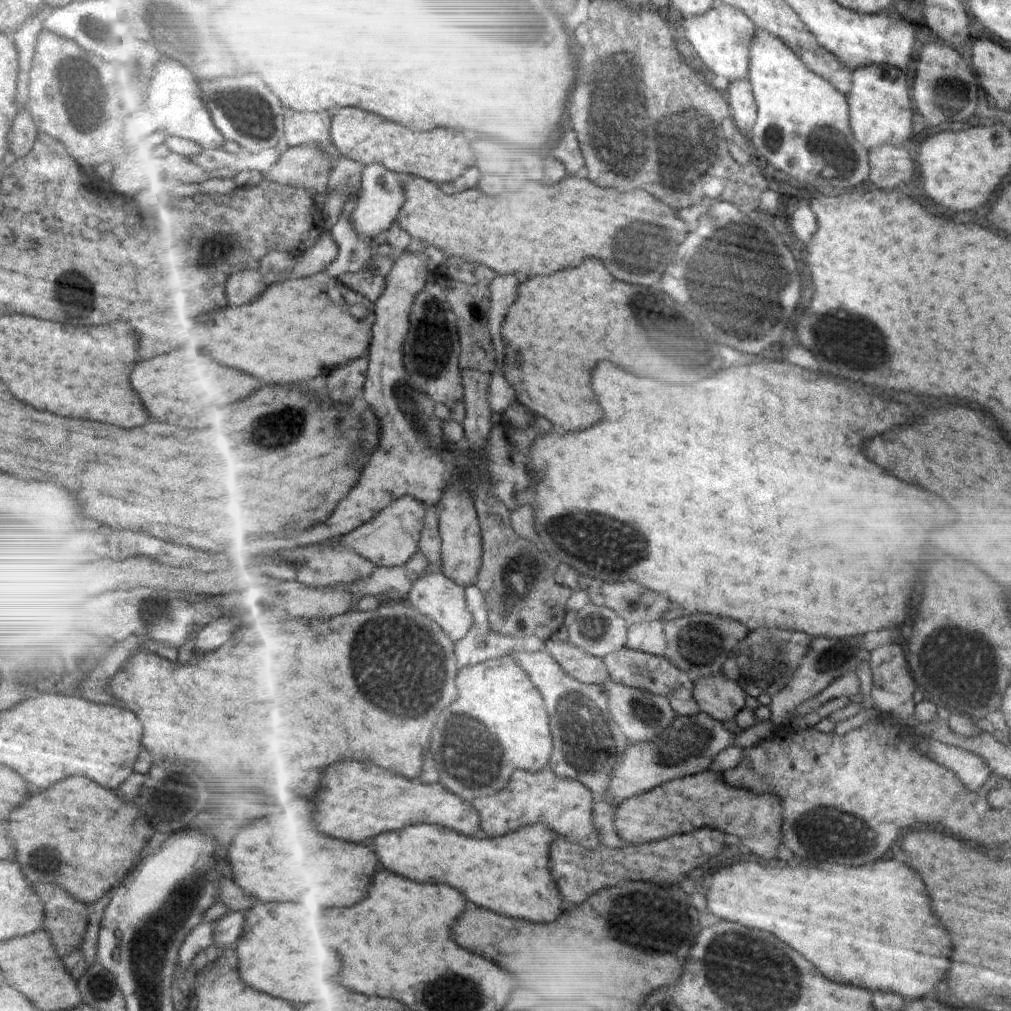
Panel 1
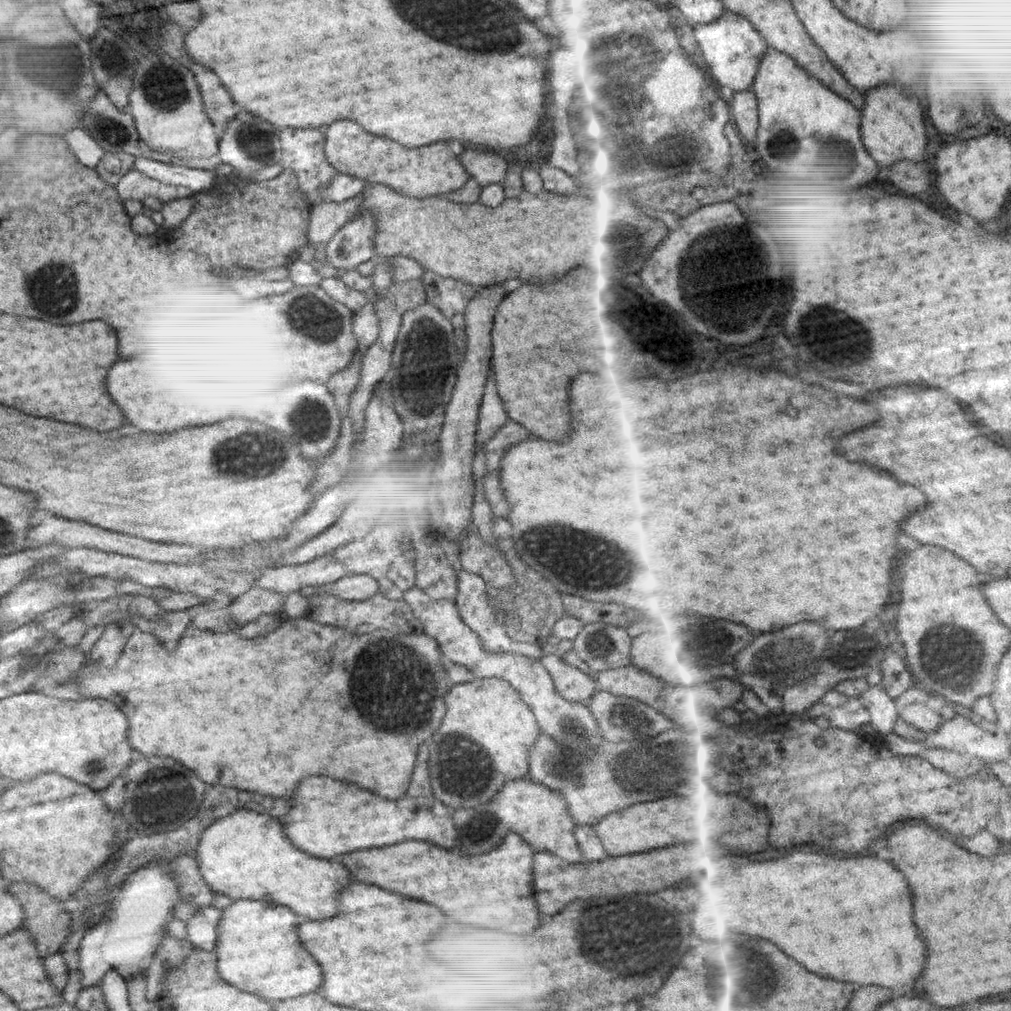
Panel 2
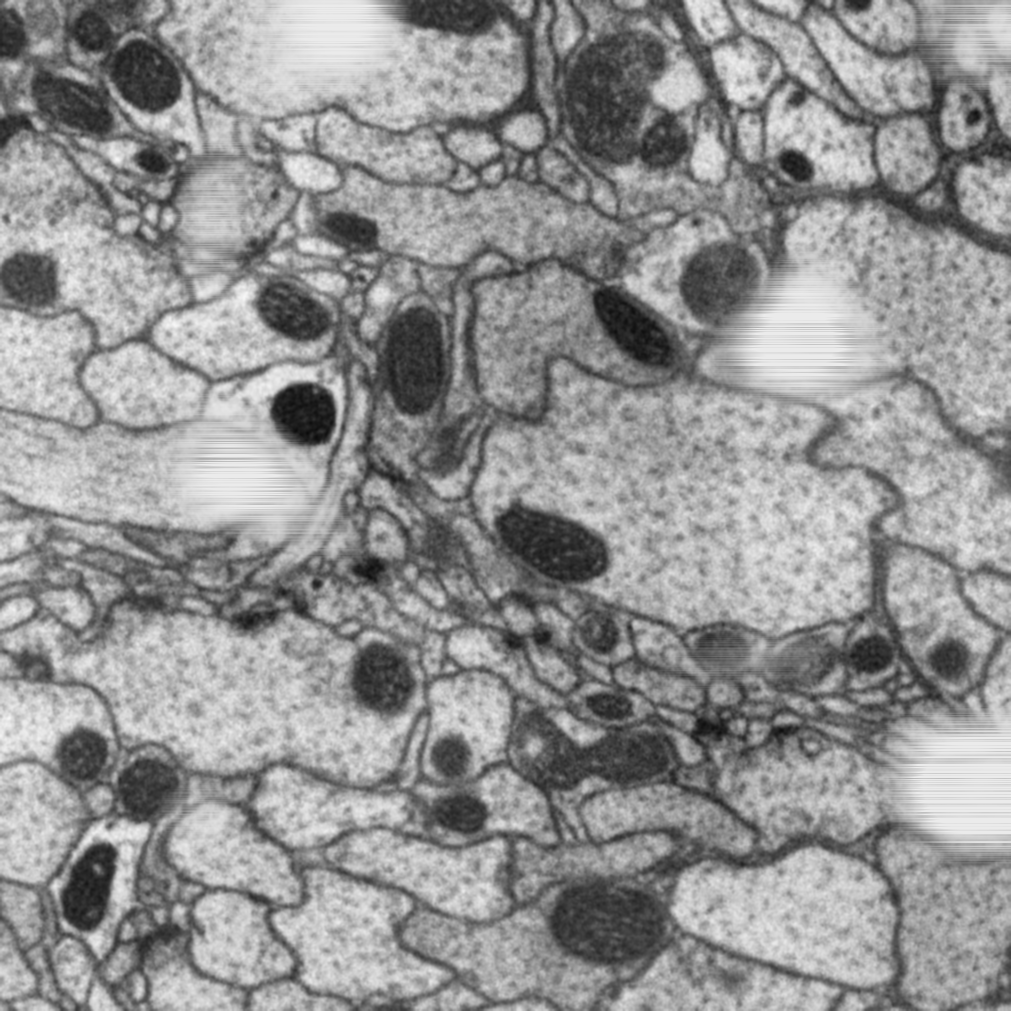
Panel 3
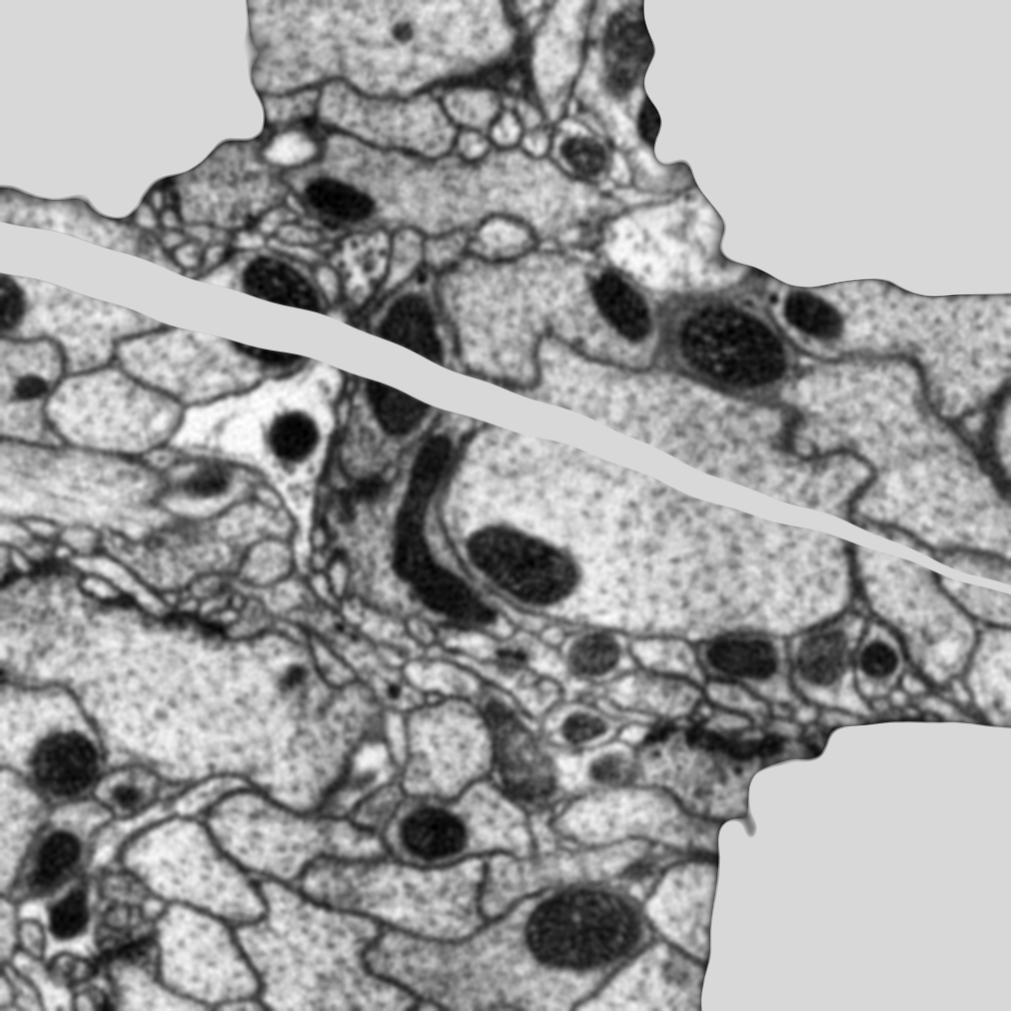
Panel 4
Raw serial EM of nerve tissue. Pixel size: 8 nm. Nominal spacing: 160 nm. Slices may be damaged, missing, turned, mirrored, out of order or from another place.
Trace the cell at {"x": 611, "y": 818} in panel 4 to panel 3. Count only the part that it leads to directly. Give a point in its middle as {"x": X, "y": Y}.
{"x": 611, "y": 815}

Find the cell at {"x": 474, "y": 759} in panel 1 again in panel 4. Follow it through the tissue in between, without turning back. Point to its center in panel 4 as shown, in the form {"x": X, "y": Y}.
{"x": 451, "y": 749}

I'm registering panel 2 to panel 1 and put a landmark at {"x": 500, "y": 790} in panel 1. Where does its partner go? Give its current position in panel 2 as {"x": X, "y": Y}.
{"x": 503, "y": 808}

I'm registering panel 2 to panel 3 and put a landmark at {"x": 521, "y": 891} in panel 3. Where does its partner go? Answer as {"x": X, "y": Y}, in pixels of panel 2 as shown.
{"x": 522, "y": 900}

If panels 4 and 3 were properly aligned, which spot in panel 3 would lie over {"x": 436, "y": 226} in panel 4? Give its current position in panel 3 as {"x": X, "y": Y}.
{"x": 429, "y": 247}

